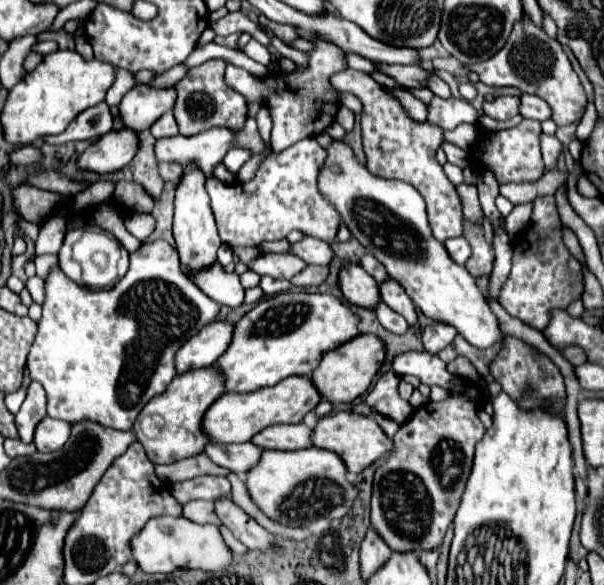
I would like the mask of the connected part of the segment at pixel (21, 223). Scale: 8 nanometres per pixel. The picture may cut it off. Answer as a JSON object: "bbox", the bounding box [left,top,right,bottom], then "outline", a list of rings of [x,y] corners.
{"bbox":[17,218,40,241],"outline":[[[21,218],[18,221],[17,226],[18,230],[22,231],[25,235],[27,235],[28,238],[32,239],[33,241],[37,240],[40,230],[38,225],[35,225],[35,223],[31,223]]]}

